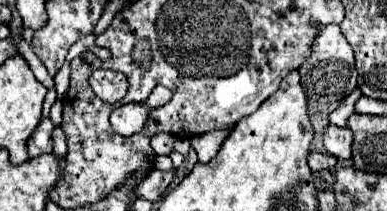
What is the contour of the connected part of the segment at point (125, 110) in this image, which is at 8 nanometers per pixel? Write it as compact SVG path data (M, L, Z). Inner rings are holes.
M155 86L145 102L129 102L129 104L117 106L111 112L111 126L113 126L113 130L123 134L123 136L137 134L139 130L143 130L145 120L149 118L151 110L163 106L169 98L171 98L169 88ZM157 100L161 100L161 102L157 102Z

